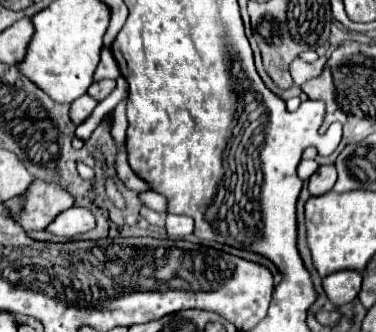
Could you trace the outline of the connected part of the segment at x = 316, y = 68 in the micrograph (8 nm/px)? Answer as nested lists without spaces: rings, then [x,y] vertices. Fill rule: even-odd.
[[[297,57],[291,63],[291,77],[293,77],[295,85],[303,85],[305,81],[309,81],[313,77],[319,77],[323,67],[325,67],[325,63],[327,63],[327,57],[319,57],[315,63],[307,63],[301,57]]]

